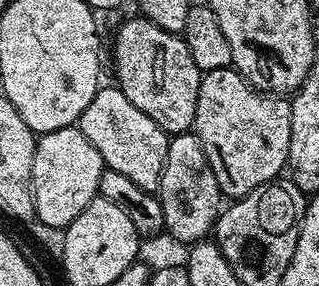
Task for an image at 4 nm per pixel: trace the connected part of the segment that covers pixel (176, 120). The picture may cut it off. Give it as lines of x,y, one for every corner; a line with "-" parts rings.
143,17
128,19
116,31
116,40
112,43
112,63
116,66
116,79
120,91
126,93
130,105
135,105
167,131
169,136
183,135
193,130
198,109
198,89
202,72
194,65
194,57
190,57
190,49
186,49
186,41
175,31
167,31
154,21

